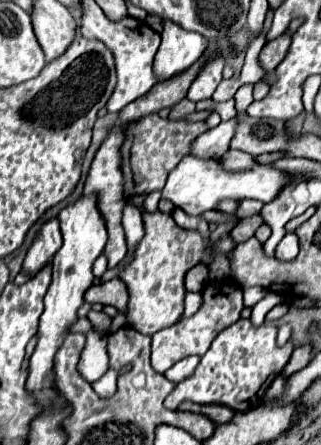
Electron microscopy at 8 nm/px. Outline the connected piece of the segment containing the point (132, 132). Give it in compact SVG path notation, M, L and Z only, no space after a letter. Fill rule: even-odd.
M151 114L151 116L147 116L147 118L141 118L141 120L137 120L137 122L129 122L129 124L123 124L123 136L125 136L125 146L121 148L121 156L123 156L123 164L121 164L121 170L123 170L123 196L125 198L133 198L133 196L143 196L143 194L151 194L151 192L155 192L155 190L163 190L163 184L165 184L165 180L167 180L167 174L183 160L183 156L187 156L189 154L189 144L191 144L191 140L195 140L195 136L199 136L199 134L203 134L207 130L207 126L205 126L205 122L185 122L185 120L163 120L163 118L159 118L159 114ZM131 142L139 142L143 148L145 148L145 158L143 160L139 160L139 156L137 156L137 160L135 160L135 156L133 156L133 162L131 162L131 152L127 150L127 146L131 144Z

